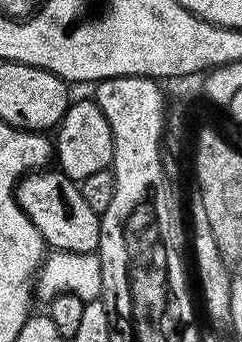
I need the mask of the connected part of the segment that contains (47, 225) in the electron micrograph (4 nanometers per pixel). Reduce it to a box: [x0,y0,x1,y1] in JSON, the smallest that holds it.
[16,171,101,253]

